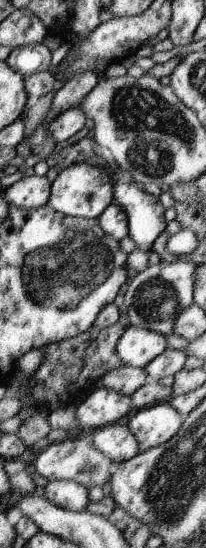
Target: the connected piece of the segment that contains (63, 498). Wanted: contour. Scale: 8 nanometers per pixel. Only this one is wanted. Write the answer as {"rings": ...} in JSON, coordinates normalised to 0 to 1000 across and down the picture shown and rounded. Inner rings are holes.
{"rings":[[[359,876],[233,878],[209,896],[223,912],[311,931],[408,934],[427,927],[427,896]]]}

